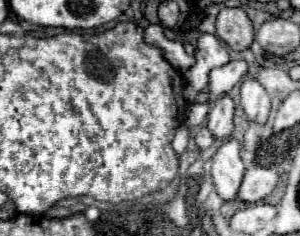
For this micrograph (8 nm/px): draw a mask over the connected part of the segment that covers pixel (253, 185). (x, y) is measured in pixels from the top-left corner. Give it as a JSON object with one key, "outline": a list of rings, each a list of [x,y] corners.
{"outline":[[[252,166],[244,174],[238,198],[248,204],[260,202],[274,190],[276,182],[278,182],[278,174],[274,170],[262,168],[262,166]]]}

